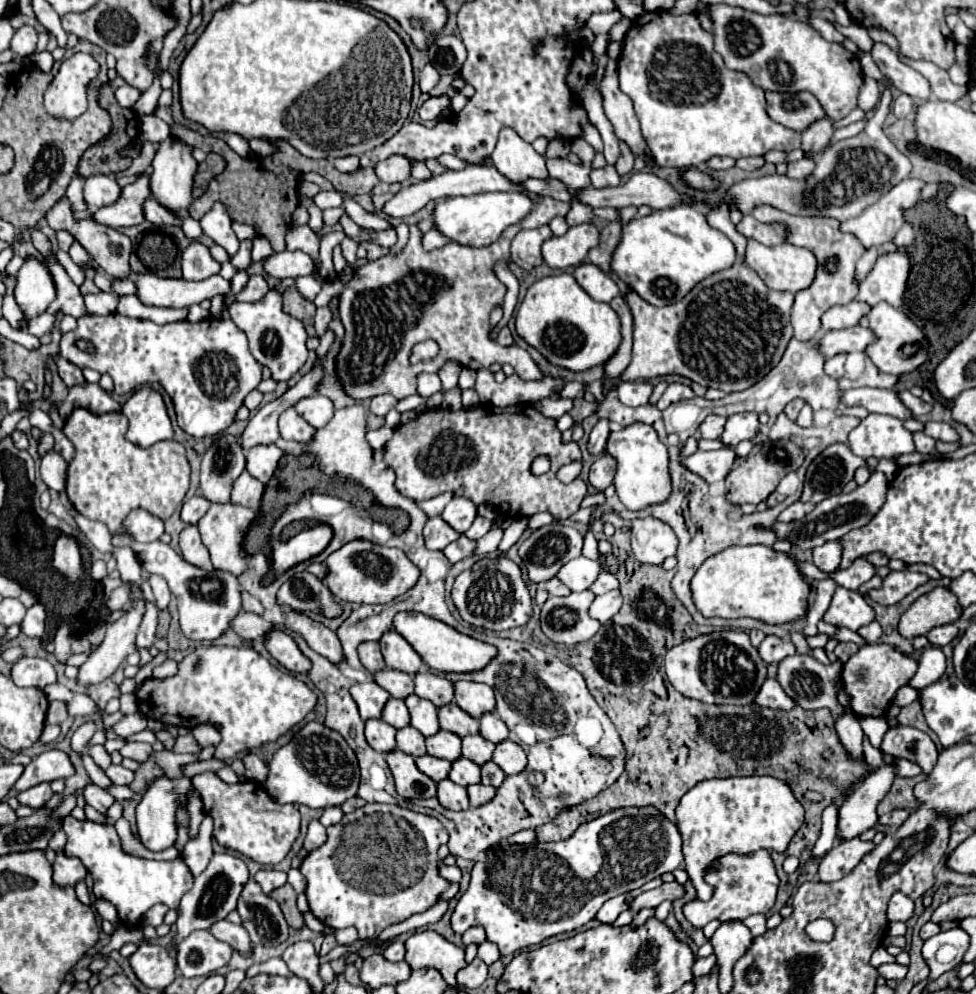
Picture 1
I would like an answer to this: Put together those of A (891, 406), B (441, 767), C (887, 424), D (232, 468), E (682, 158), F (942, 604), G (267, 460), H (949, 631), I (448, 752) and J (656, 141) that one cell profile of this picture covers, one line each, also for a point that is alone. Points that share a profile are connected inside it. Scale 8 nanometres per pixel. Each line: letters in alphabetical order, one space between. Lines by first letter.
A
B
C
D
E J
F
G
H
I

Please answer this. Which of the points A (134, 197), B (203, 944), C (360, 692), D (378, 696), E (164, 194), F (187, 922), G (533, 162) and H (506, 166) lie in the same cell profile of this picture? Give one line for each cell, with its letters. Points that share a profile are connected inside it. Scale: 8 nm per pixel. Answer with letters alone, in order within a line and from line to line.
A
B
C D
E
F
G H

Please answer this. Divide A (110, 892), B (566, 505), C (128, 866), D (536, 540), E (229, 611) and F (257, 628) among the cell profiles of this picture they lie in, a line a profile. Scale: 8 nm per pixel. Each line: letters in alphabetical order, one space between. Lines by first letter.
A C
B
D
E
F

